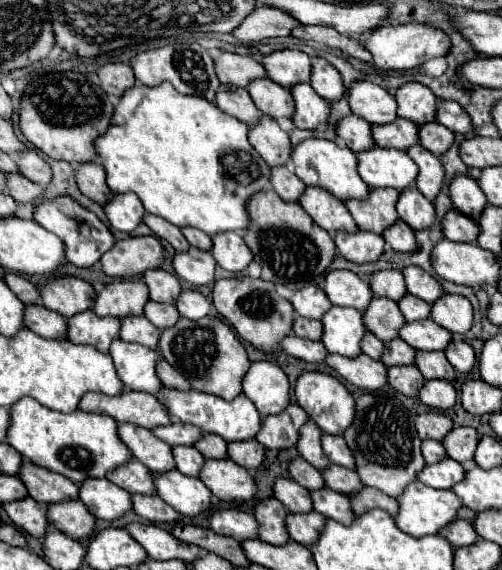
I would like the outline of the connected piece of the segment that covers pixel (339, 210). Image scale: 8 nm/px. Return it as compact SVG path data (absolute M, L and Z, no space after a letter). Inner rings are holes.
M306 186L306 190L298 198L298 204L310 214L310 218L320 228L324 228L330 234L338 230L346 230L346 232L358 230L350 212L346 212L346 206L338 198L330 196L330 192L318 186Z

